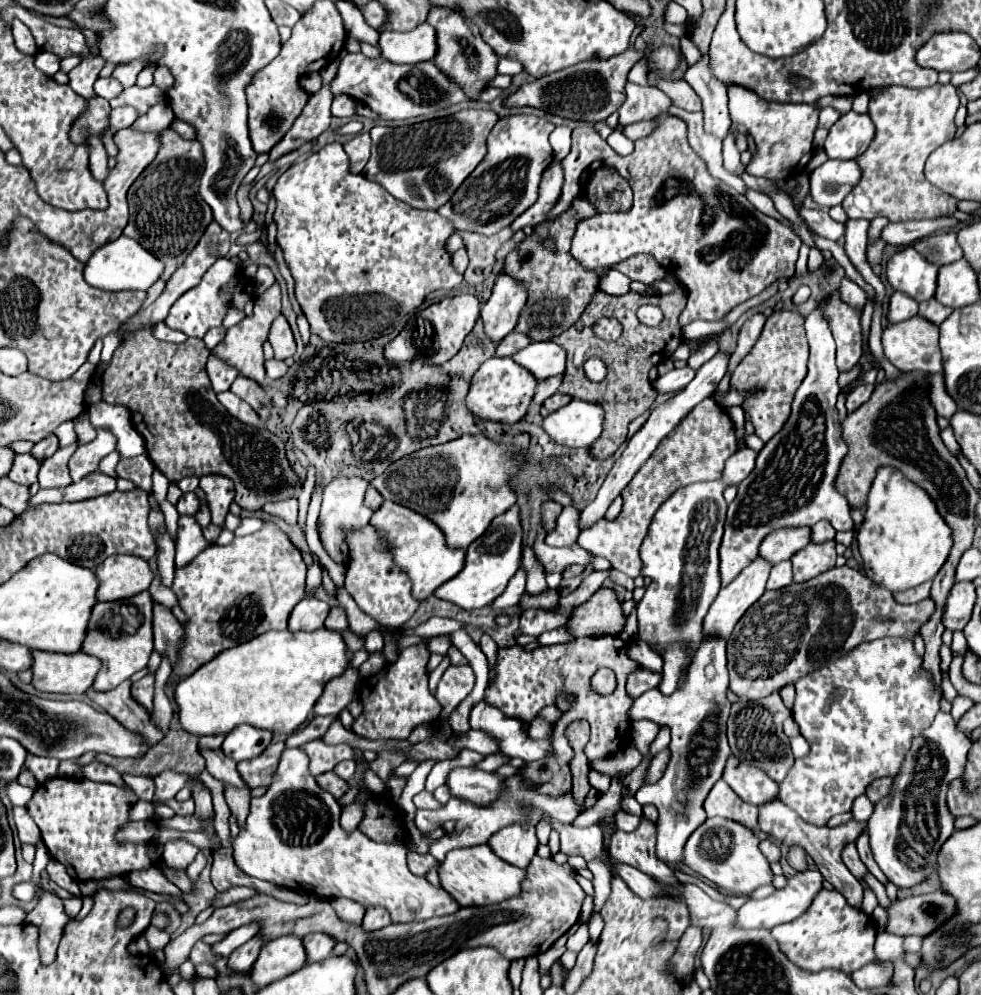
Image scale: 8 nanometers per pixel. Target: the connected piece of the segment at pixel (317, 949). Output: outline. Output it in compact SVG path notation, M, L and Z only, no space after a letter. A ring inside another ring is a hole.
M309 934L303 938L303 946L307 952L307 962L319 962L331 954L335 940L327 934Z

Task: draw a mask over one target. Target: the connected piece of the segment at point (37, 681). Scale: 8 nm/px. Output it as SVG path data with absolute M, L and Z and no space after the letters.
M33 650L31 672L31 684L39 692L83 694L89 690L95 674L99 672L99 660L83 652L59 654Z

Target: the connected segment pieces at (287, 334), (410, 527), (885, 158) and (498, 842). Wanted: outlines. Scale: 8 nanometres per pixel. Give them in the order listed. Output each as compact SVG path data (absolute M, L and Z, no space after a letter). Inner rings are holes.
M277 316L271 324L269 330L269 342L275 350L275 358L277 360L285 360L289 356L295 354L295 340L293 340L293 332L289 328L289 322L285 320L285 316Z
M383 502L383 506L371 516L371 526L385 538L387 550L395 562L395 566L405 572L411 580L411 594L417 600L429 598L437 586L447 582L451 576L459 574L459 570L465 564L465 552L463 550L449 550L445 546L443 534L439 534L439 528L431 524L425 516L419 516L417 512L403 508L395 502Z
M935 84L923 90L903 86L887 86L869 100L869 116L877 134L869 148L855 158L861 168L861 180L843 200L843 210L849 218L871 220L885 216L889 222L923 220L957 212L959 200L935 188L925 180L923 164L933 150L955 136L955 112L959 94L953 84Z
M511 824L495 832L495 836L491 836L487 844L501 860L517 868L527 868L527 864L531 862L537 850L535 826Z

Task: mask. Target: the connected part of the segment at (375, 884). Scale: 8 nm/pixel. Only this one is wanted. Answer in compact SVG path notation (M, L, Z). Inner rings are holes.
M287 748L281 756L279 768L271 786L259 798L251 798L251 814L233 840L235 864L249 876L273 882L297 892L315 892L321 898L349 898L363 906L381 906L389 910L395 924L421 922L437 916L449 916L459 910L459 904L443 890L431 886L425 878L417 878L409 872L405 854L407 850L397 844L379 844L363 836L359 830L345 832L339 826L341 808L335 798L321 790L315 778L309 774L309 758L299 748Z

